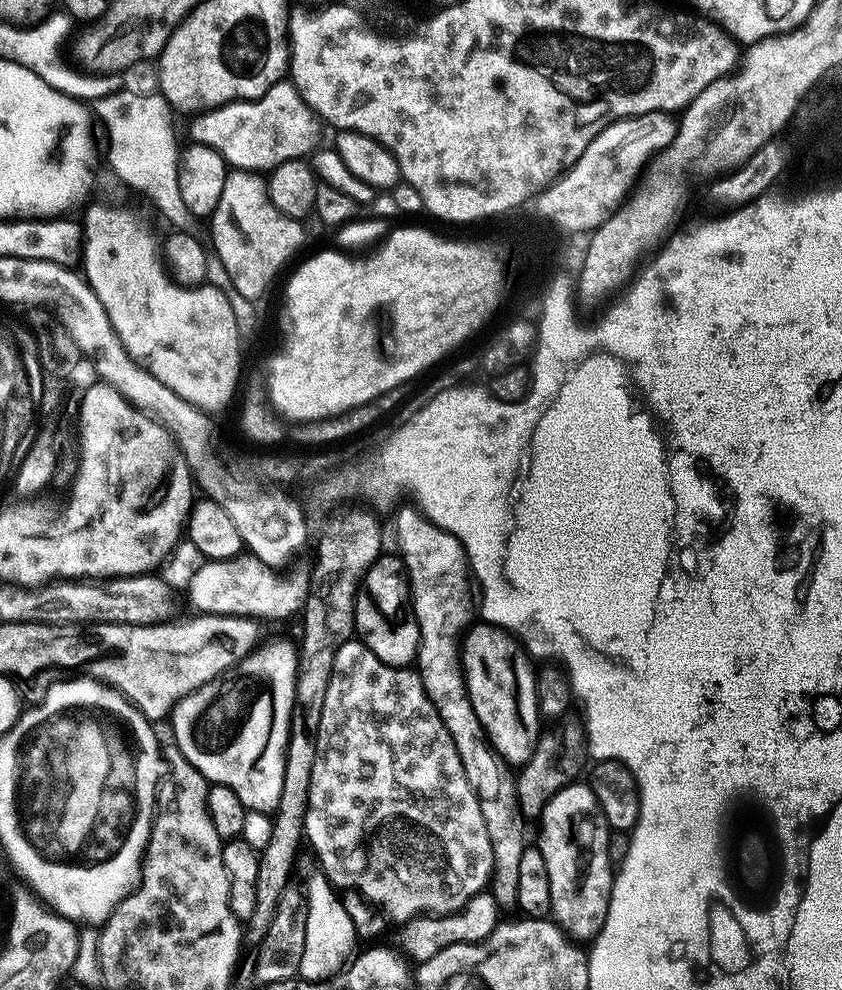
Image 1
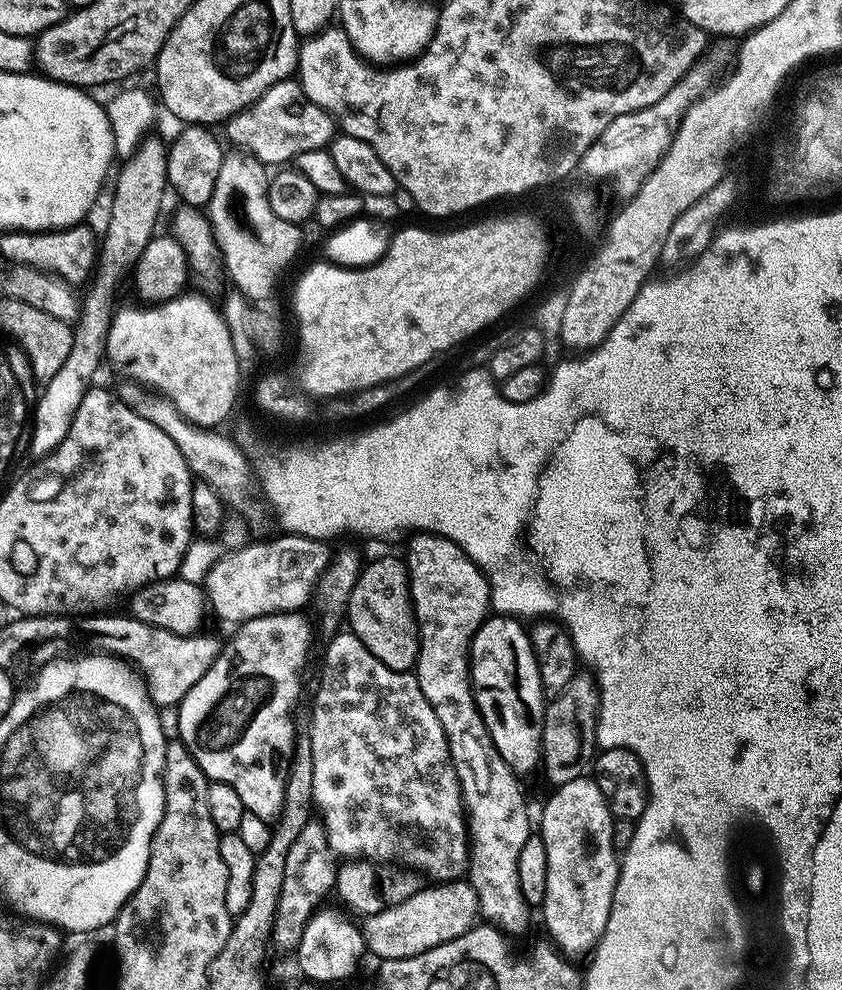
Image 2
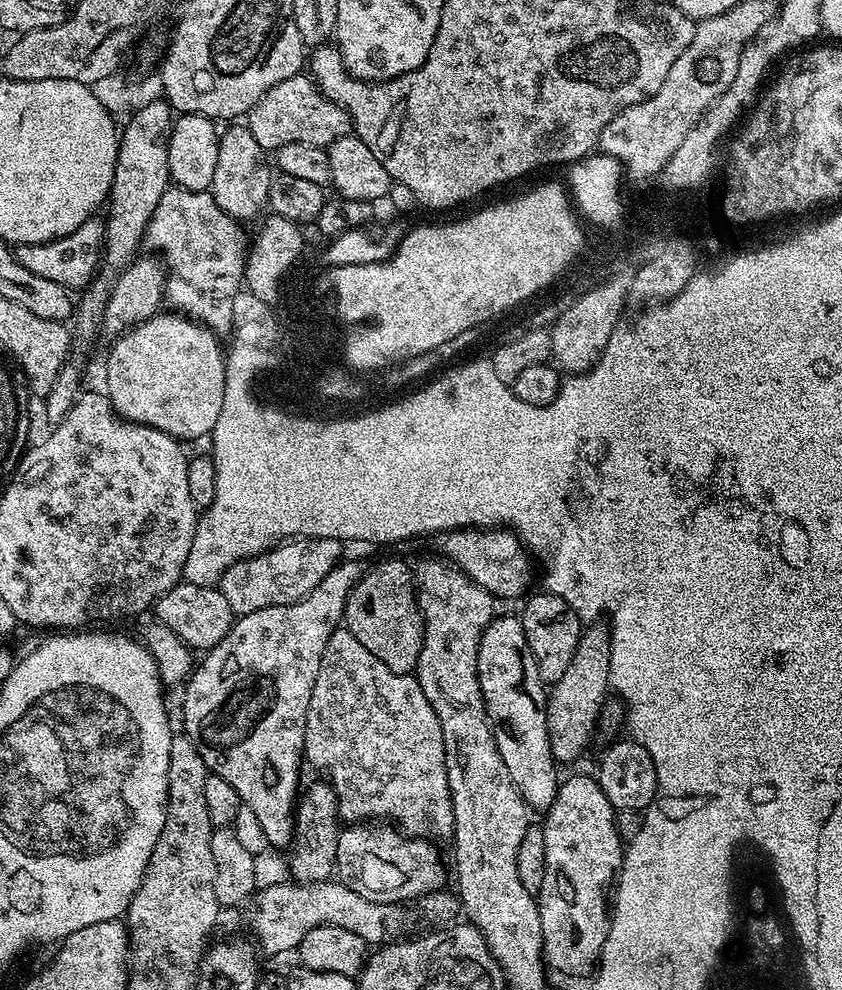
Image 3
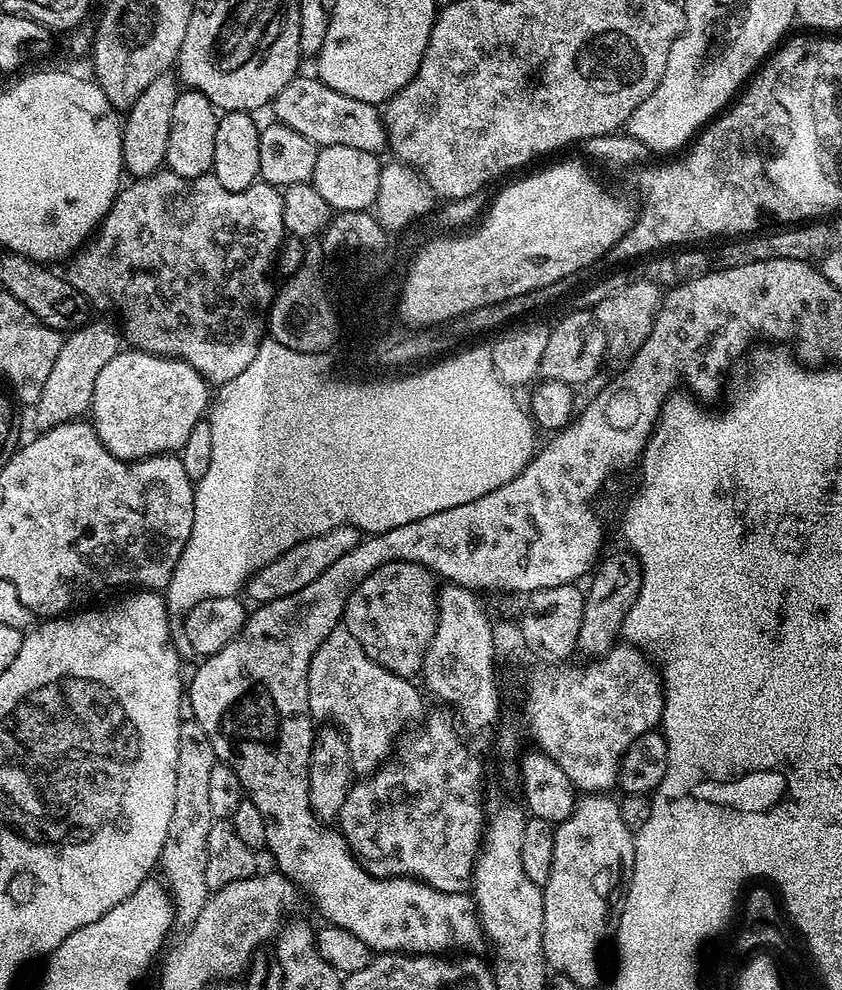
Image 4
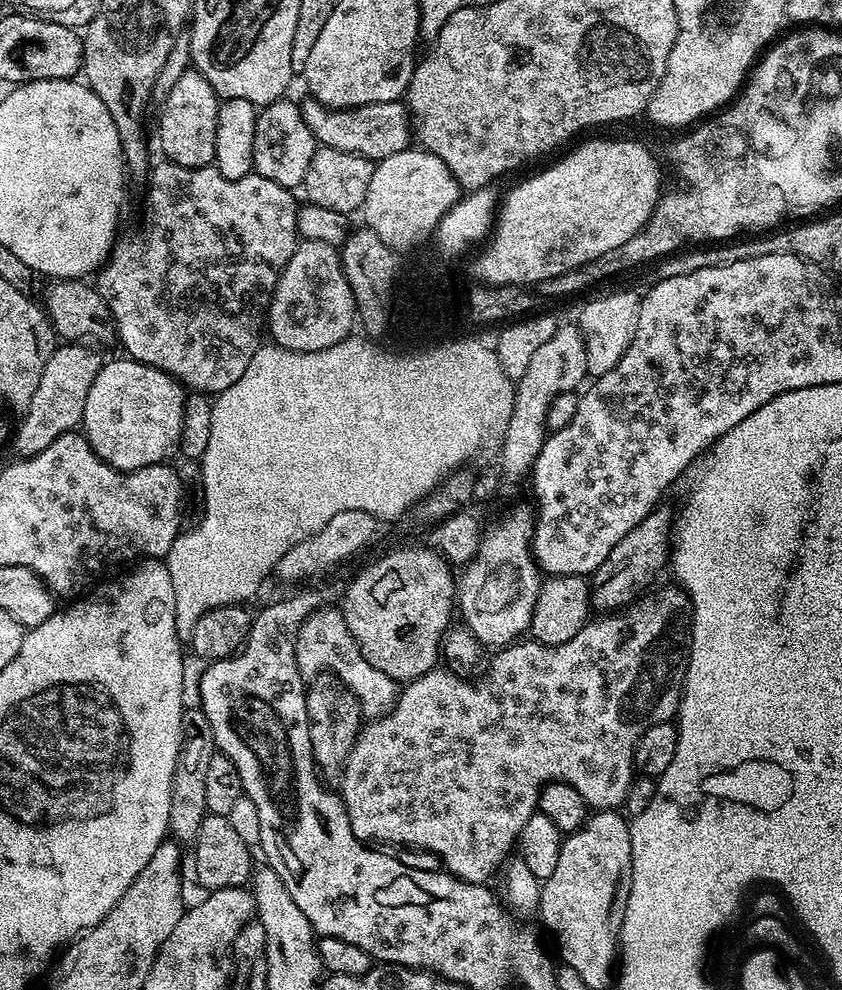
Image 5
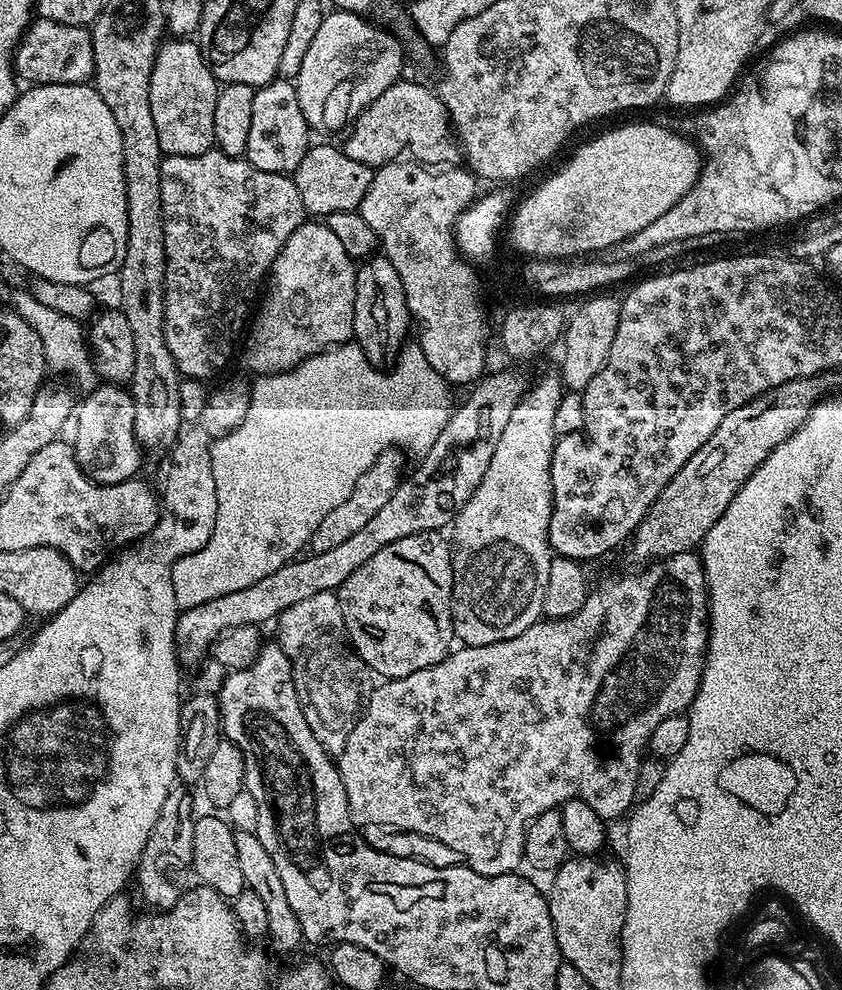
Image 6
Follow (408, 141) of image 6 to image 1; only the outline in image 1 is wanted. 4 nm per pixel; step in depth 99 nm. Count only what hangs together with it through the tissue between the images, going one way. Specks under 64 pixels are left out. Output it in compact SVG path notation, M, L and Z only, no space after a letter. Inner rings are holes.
M290 82L270 86L270 90L266 90L266 94L262 94L257 100L234 100L231 104L223 104L221 108L211 108L209 112L193 115L191 120L188 132L195 143L213 148L233 169L261 174L278 167L282 162L307 157L317 147L316 139L320 136L320 128L322 129L316 113L301 99Z

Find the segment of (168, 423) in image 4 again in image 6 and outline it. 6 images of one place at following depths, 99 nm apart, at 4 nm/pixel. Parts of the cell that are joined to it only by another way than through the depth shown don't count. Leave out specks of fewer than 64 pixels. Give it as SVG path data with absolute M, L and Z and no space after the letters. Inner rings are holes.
M107 382L99 385L74 412L76 437L71 437L72 451L80 469L96 484L121 484L137 475L142 449L134 434L134 406L131 391Z

